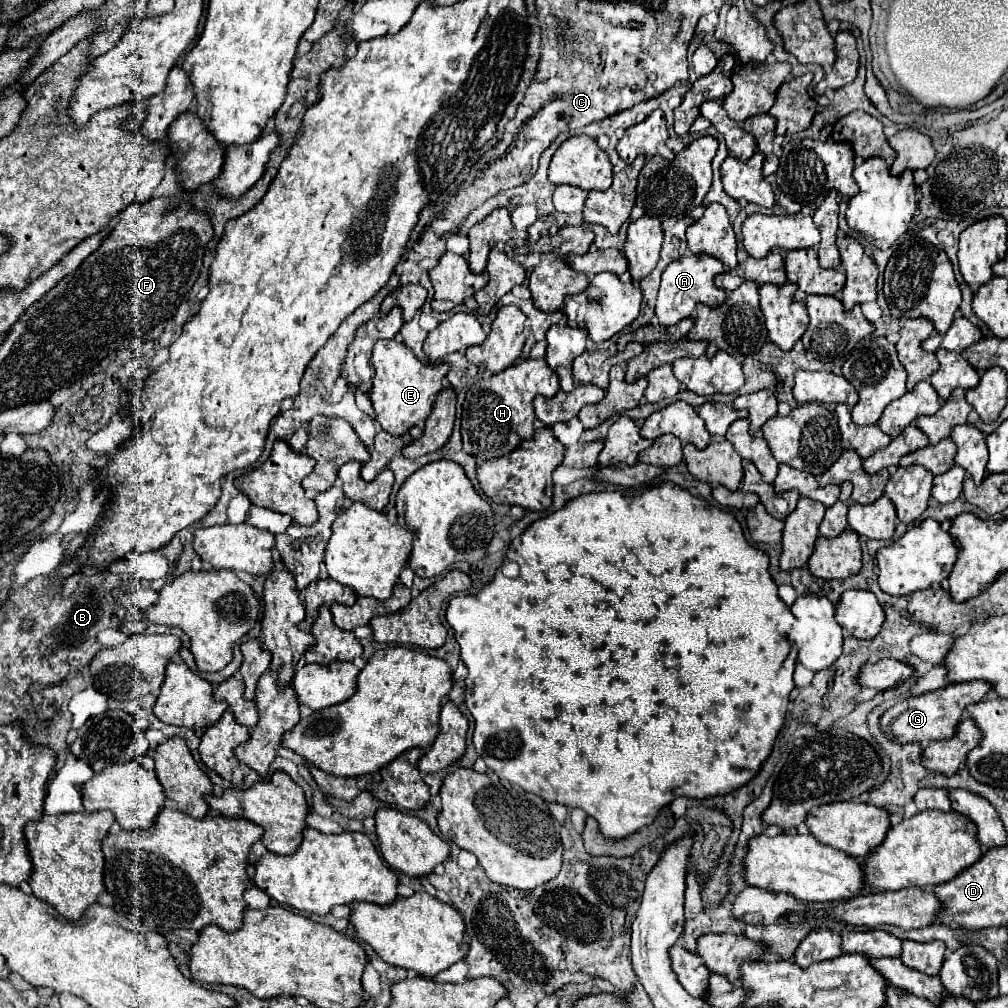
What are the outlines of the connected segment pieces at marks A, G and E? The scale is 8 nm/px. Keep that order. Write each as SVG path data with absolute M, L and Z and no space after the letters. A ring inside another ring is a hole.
M682 255L680 259L672 261L664 273L662 283L656 297L656 319L660 325L676 325L678 321L692 315L698 303L708 307L720 307L726 301L726 293L714 285L714 277L724 271L724 265L718 259L708 255Z
M970 681L970 683L950 683L944 689L922 693L918 697L910 697L884 713L880 719L882 731L888 733L898 743L912 743L912 741L936 741L948 739L956 733L956 727L962 719L962 713L968 705L978 703L984 695L992 689L986 681Z
M396 339L376 341L370 361L376 369L370 401L376 411L376 421L382 425L382 429L388 431L390 435L400 437L410 427L426 421L432 411L432 403L436 395L442 391L442 379L450 371L450 365L446 363L424 365L414 357L412 351L408 351L408 347L404 347L404 343Z

